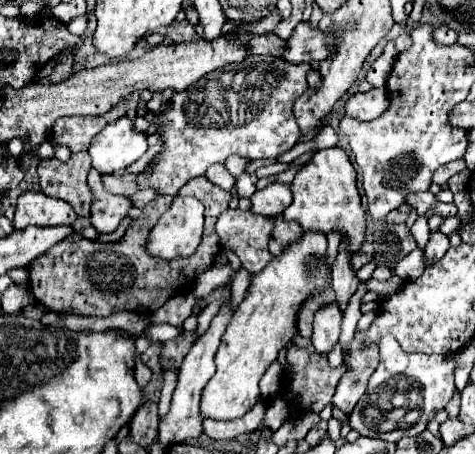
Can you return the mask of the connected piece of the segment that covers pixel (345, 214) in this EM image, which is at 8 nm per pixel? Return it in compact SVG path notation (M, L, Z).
M328 147L316 151L312 159L296 173L290 183L294 201L284 211L286 219L294 219L302 225L302 229L318 229L332 231L340 229L342 235L348 235L350 251L360 251L366 233L366 215L360 205L360 195L356 189L356 171L348 159L348 153L342 147Z

